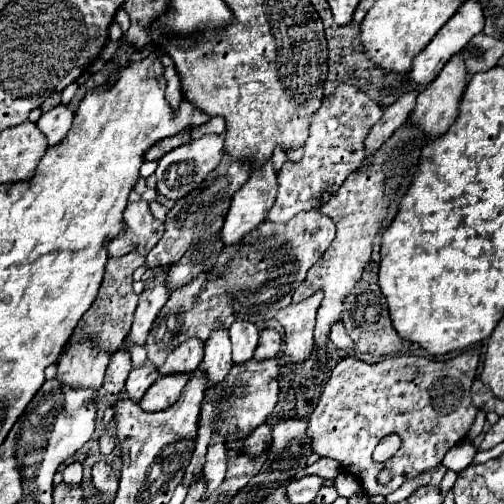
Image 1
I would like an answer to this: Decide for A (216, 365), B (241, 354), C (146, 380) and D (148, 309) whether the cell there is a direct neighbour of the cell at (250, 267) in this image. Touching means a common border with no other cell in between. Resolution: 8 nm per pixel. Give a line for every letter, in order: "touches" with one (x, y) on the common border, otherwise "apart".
A: touches (215, 328)
B: touches (246, 320)
C: touches (152, 364)
D: touches (156, 317)

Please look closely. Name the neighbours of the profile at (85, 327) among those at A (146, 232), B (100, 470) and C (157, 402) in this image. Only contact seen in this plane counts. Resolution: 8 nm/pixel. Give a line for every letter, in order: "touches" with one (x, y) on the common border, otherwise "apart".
A: touches (129, 252)
B: apart
C: apart

